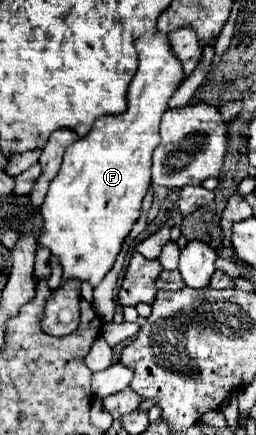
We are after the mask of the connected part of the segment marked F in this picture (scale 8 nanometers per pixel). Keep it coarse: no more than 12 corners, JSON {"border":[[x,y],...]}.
{"border":[[136,39],[122,115],[68,147],[38,245],[96,287],[140,217],[160,117],[186,79]]}

